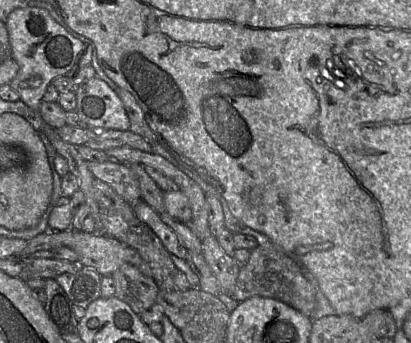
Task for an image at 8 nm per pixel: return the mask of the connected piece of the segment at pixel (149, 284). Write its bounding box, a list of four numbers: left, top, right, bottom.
[110,264,159,313]

